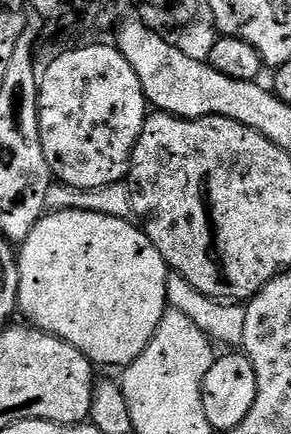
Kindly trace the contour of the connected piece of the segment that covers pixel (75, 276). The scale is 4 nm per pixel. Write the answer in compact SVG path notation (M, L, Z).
M57 210L44 213L39 223L33 228L33 232L29 232L29 236L18 247L17 257L19 260L18 309L21 314L27 317L24 319L36 330L43 330L46 334L52 334L73 344L73 348L77 348L93 364L99 365L100 362L103 366L111 366L114 362L126 364L137 360L137 356L141 356L141 352L145 352L149 340L161 324L161 316L169 308L167 302L167 277L169 275L167 261L161 256L161 252L157 252L157 248L151 243L149 236L143 233L134 221L126 218L114 218L88 210Z

